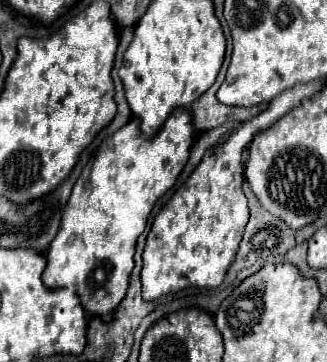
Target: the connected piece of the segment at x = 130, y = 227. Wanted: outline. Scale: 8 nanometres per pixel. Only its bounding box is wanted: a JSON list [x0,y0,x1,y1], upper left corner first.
[43,109,193,321]

